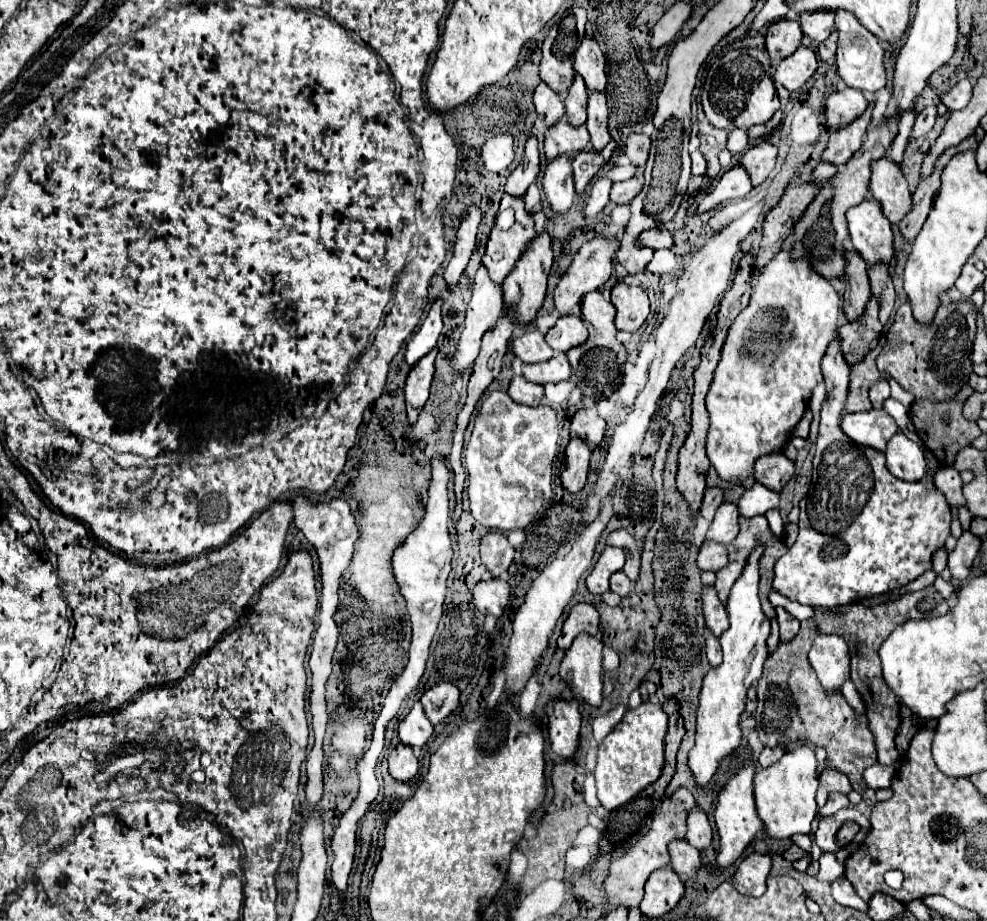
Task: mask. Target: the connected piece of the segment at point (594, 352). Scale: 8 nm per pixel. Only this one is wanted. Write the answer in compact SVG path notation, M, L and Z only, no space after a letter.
M594 290L582 298L582 316L590 324L588 326L590 332L588 332L588 342L572 348L566 354L572 368L570 380L580 388L584 400L588 398L604 400L604 398L610 398L618 390L624 376L624 360L628 352L620 342L616 342L618 330L614 326L614 306L610 304L610 300L604 298L602 292Z

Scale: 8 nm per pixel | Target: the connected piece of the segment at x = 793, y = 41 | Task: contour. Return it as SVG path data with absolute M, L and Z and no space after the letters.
M782 18L768 26L766 52L770 54L772 60L782 60L800 46L800 40L802 40L800 24L792 18Z

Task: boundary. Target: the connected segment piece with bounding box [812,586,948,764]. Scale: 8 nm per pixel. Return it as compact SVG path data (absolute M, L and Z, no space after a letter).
M934 586L918 590L918 592L908 592L900 596L898 600L890 600L890 602L884 602L872 608L860 602L836 606L836 608L814 608L812 620L818 626L818 634L836 634L836 636L842 636L848 644L850 658L852 658L850 678L866 704L866 716L868 716L870 730L876 738L876 750L878 750L880 764L894 764L900 758L896 744L894 744L894 738L900 726L900 702L898 702L898 696L888 688L888 684L882 678L878 648L898 624L904 624L910 618L936 618L946 612L948 612L948 604Z

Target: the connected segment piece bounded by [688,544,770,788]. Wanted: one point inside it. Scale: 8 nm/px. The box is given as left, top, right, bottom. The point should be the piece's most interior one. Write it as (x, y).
(723, 696)

